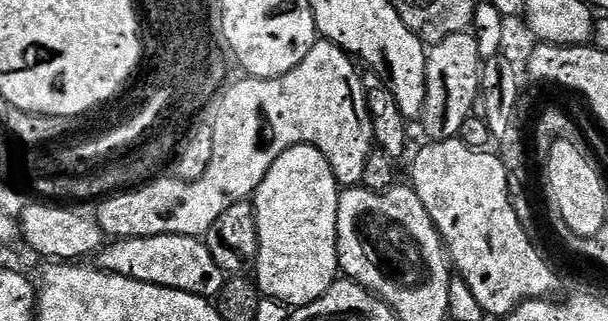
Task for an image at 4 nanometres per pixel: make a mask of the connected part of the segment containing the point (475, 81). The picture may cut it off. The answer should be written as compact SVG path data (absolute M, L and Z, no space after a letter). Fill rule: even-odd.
M471 31L450 34L427 49L426 102L422 125L429 141L450 140L461 135L464 123L473 115L472 108L481 95L482 59L478 42Z

